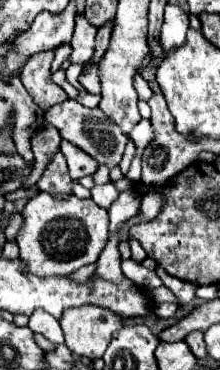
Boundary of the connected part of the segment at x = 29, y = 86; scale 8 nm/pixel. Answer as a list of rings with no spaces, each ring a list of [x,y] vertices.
[[[44,51],[44,53],[32,55],[26,61],[26,65],[22,69],[22,77],[20,77],[22,85],[32,95],[34,103],[44,111],[50,109],[52,105],[68,99],[64,89],[52,81],[52,73],[50,73],[52,59],[54,59],[54,51]]]

